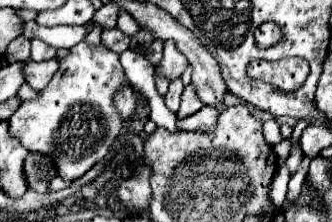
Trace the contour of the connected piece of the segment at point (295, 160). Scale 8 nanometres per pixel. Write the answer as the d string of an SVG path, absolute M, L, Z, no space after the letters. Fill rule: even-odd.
M293 143L291 155L289 155L289 159L287 159L287 167L289 167L291 175L295 175L295 171L297 171L297 169L299 169L299 165L301 165L301 161L303 161L303 151L301 151L299 143Z

